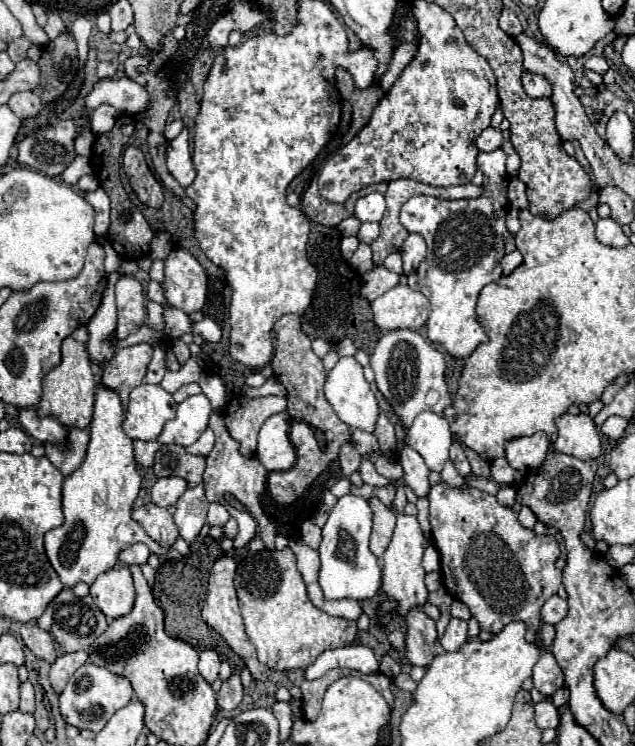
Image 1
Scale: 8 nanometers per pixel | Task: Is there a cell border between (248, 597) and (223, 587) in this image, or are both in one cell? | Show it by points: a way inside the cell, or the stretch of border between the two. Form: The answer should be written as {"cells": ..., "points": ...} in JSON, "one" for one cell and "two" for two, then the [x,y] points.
{"cells":"two","points":[[237,558],[234,585],[245,625],[245,632],[251,644],[255,647],[259,662],[268,666],[268,669]]}

